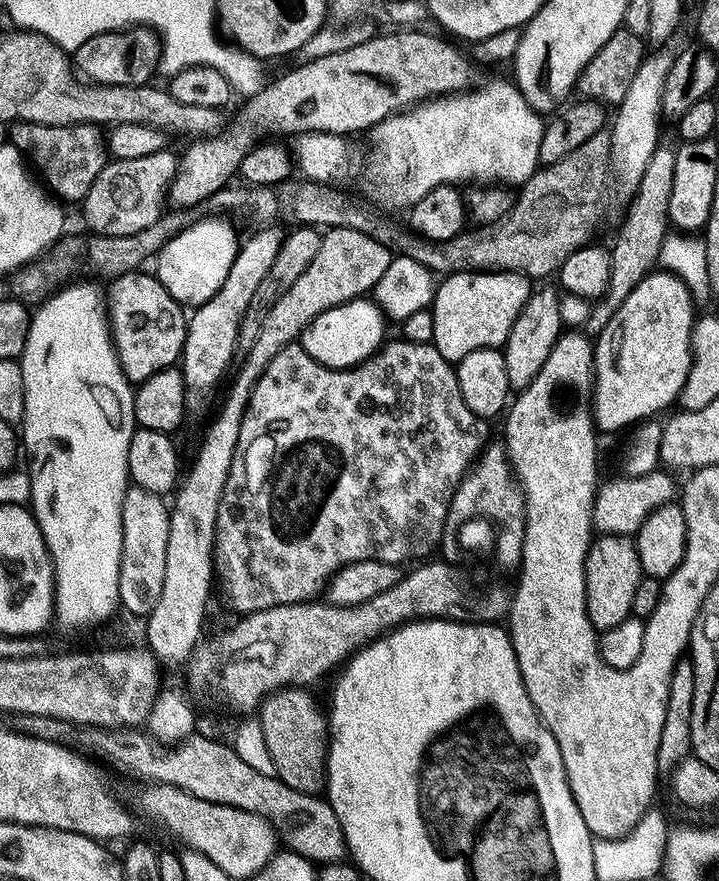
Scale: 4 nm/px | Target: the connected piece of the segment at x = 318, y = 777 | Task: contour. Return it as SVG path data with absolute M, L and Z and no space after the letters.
M293 686L265 696L258 708L258 719L266 750L276 767L275 777L292 790L316 794L326 780L326 736L312 724L300 724L296 728L296 716L312 716L316 712L314 705L307 704L308 696L304 692L307 691L303 687Z

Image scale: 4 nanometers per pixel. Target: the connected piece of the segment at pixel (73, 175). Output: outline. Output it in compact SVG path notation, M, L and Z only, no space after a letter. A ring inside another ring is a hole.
M22 120L8 128L8 140L31 161L53 197L80 202L106 163L106 140L100 132L94 124L46 126Z

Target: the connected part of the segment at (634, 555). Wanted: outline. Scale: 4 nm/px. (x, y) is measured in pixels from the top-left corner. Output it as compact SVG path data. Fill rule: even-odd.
M600 534L589 544L584 563L584 589L588 617L597 633L609 632L632 616L634 593L638 591L641 575L636 541L632 536Z

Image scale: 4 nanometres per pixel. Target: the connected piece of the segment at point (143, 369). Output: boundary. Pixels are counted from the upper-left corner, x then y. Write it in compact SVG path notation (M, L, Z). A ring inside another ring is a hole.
M142 271L122 274L113 279L106 288L106 311L108 327L112 330L112 347L116 349L116 356L125 378L138 386L146 378L158 374L164 368L173 367L184 355L184 339L188 333L188 321L185 309L162 286L162 282L154 275Z

